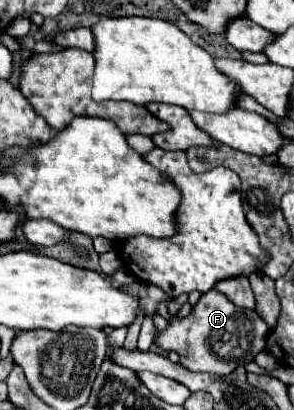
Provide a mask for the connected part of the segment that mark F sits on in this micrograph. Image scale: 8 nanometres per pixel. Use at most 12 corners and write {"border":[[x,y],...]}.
{"border":[[217,291],[157,331],[189,371],[229,375],[265,349],[257,311]]}

